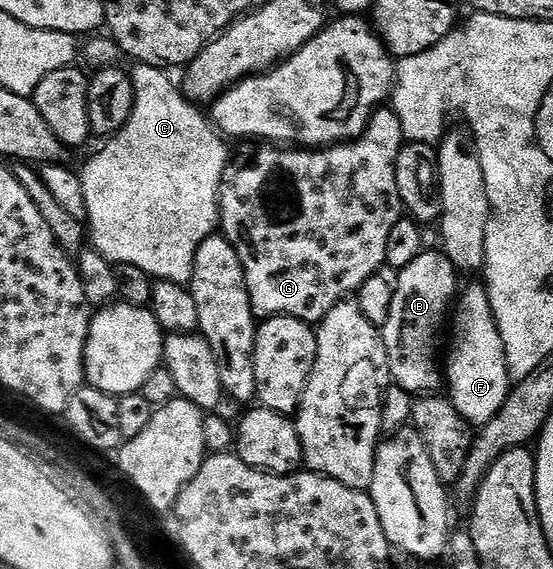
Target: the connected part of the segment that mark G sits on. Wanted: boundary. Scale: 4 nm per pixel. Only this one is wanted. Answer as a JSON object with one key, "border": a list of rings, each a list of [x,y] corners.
{"border":[[[381,106],[357,140],[319,150],[264,146],[249,172],[244,168],[225,172],[220,183],[219,227],[242,262],[256,317],[289,316],[319,325],[334,306],[349,299],[366,278],[385,267],[390,232],[402,217],[396,163],[405,143],[398,114]]]}

